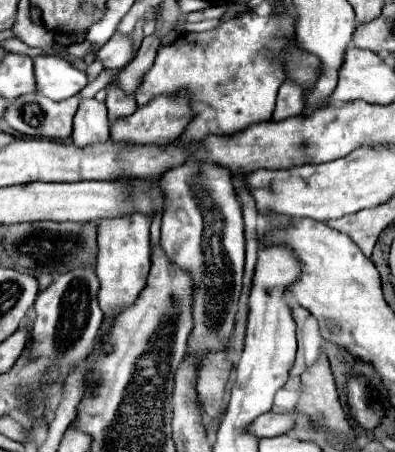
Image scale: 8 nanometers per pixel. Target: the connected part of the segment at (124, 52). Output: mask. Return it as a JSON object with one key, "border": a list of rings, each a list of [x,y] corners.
{"border":[[[115,33],[115,37],[95,53],[95,59],[101,61],[107,69],[119,69],[131,61],[131,55],[131,35]]]}

